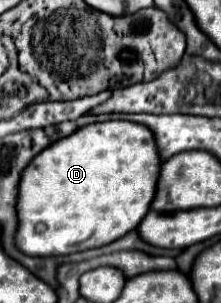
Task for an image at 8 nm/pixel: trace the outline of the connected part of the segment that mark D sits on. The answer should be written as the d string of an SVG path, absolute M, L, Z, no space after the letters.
M104 121L92 123L70 137L64 137L38 153L34 161L24 169L18 189L18 233L16 245L26 255L70 255L94 247L108 245L126 233L134 231L150 211L154 195L158 191L160 155L156 149L154 133L140 123L130 121Z

